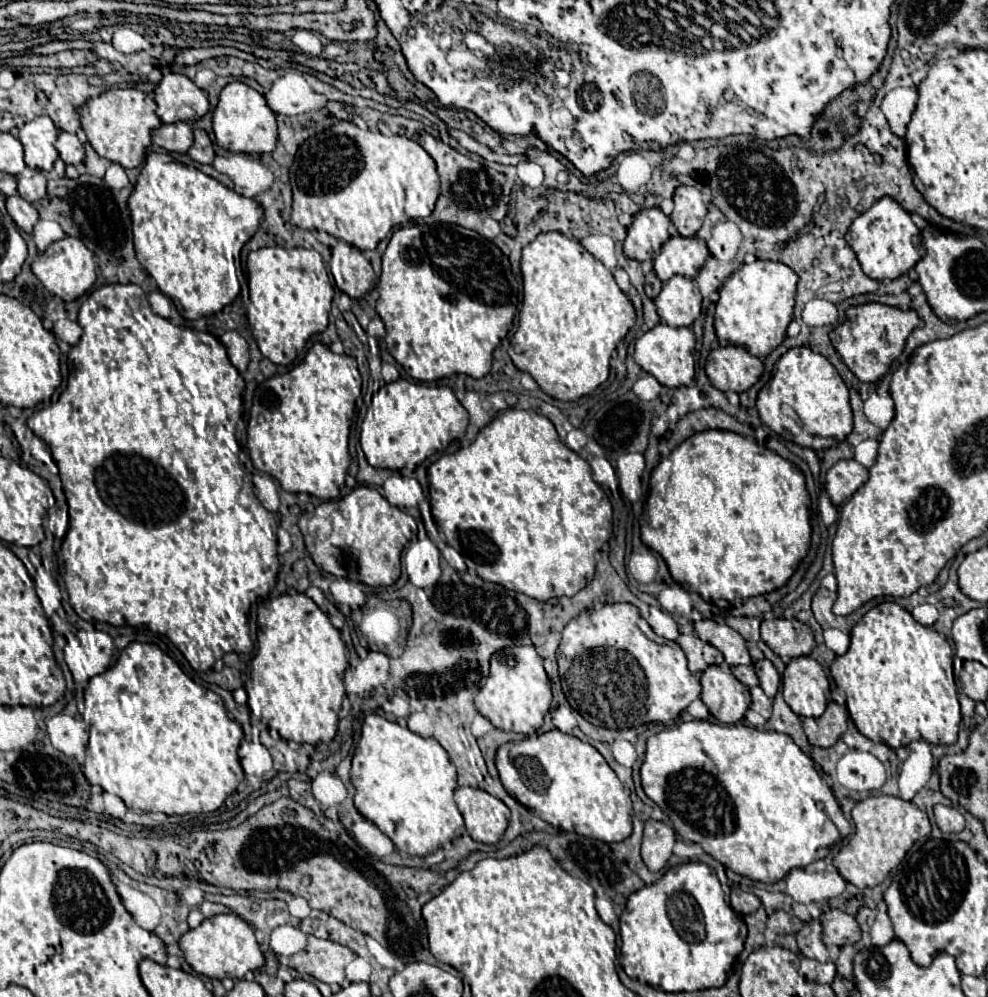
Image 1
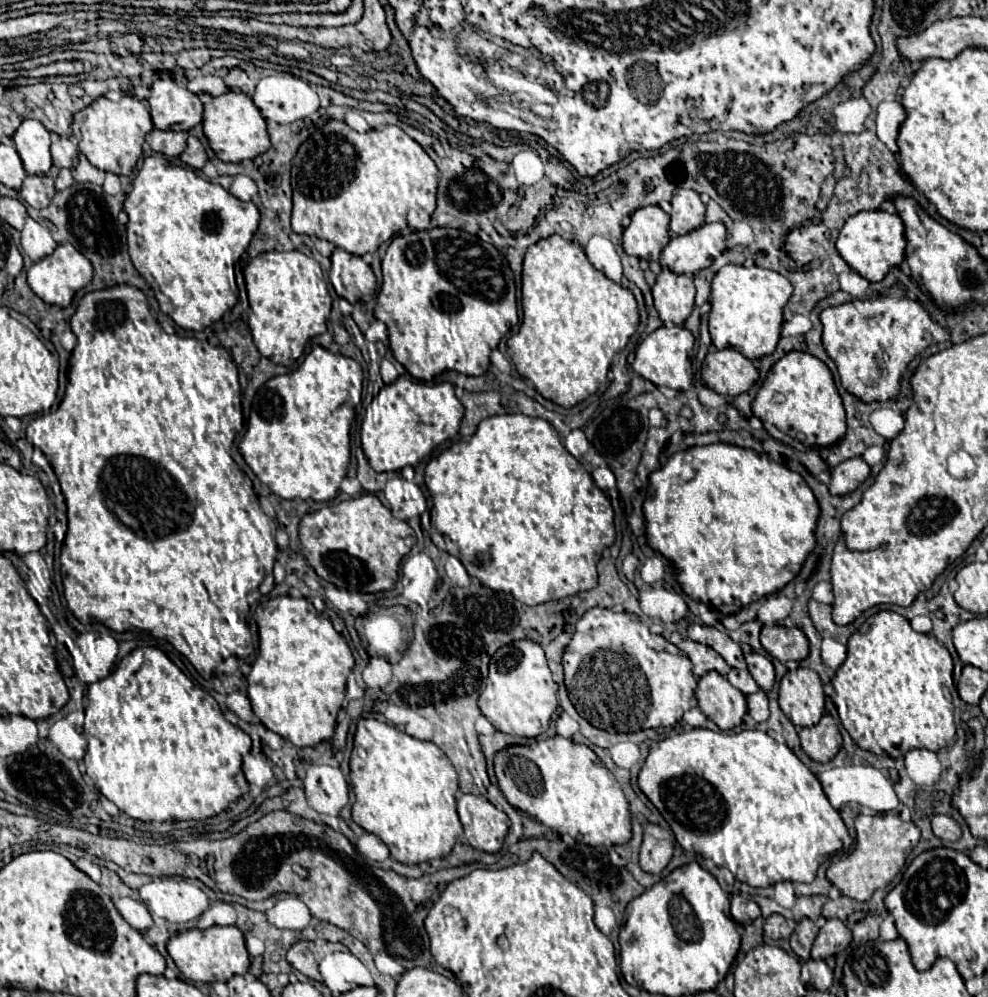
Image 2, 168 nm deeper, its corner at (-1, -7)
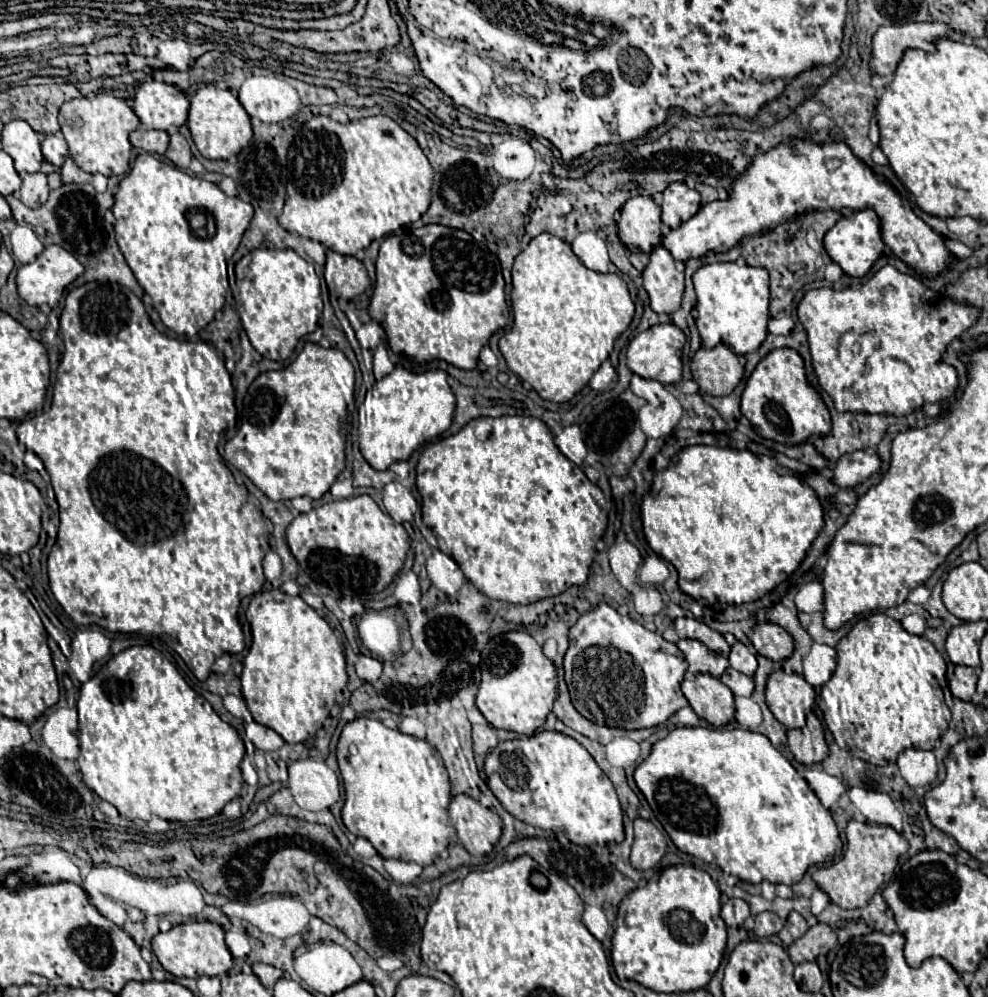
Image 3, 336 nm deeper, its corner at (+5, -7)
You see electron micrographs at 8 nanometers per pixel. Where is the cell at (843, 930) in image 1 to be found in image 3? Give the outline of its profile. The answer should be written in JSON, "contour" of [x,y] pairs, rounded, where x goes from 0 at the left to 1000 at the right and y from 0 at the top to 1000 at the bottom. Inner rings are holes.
{"contour":[[[827,926],[813,940],[805,942],[797,950],[797,956],[803,966],[815,966],[815,964],[825,964],[829,958],[835,958],[845,948],[847,948],[845,934],[835,926]]]}

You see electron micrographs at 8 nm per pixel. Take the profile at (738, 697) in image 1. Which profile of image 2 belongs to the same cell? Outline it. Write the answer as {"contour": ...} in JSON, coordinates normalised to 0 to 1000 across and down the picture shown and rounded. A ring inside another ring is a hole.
{"contour":[[[720,673],[710,679],[703,691],[703,699],[707,703],[710,713],[728,731],[738,733],[752,725],[752,719],[756,715],[756,701],[736,683],[736,679],[728,677],[726,673]]]}

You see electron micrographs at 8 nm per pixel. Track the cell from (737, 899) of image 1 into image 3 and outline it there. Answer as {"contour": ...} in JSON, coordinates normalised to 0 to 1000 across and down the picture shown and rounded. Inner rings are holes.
{"contour":[[[738,902],[732,907],[729,919],[736,930],[750,930],[758,920],[758,908],[752,902]]]}

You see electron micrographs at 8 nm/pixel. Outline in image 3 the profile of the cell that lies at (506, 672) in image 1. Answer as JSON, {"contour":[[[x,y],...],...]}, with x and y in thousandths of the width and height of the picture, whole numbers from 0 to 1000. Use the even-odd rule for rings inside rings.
{"contour":[[[519,633],[495,641],[487,653],[487,687],[483,709],[489,719],[503,731],[539,737],[550,729],[566,695],[564,671],[552,659],[548,647],[531,633]]]}

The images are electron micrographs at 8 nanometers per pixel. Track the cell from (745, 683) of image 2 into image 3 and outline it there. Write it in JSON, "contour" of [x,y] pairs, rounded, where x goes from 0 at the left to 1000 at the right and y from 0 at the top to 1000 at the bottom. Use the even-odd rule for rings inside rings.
{"contour":[[[740,669],[734,671],[734,675],[730,677],[730,683],[744,695],[744,697],[752,697],[752,699],[760,699],[762,695],[762,681],[758,677],[752,677]]]}

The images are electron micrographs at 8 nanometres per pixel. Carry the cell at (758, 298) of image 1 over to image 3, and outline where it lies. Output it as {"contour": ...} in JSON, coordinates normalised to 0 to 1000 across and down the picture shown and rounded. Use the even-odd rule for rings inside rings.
{"contour":[[[720,264],[701,274],[705,294],[705,330],[714,350],[732,344],[742,354],[766,352],[776,338],[778,322],[778,274],[770,268],[746,264]]]}

